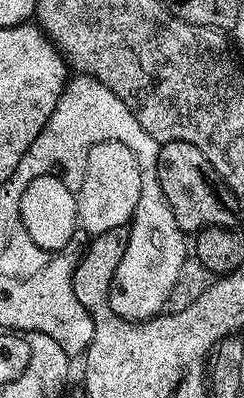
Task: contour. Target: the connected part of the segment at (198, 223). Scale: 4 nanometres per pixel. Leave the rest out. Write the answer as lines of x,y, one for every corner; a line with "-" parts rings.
163,141
159,144
158,182
183,234
194,235
211,223
225,222
226,209
218,205
219,186
216,184
214,168
210,166
208,159
204,159
199,149
192,147
192,143

